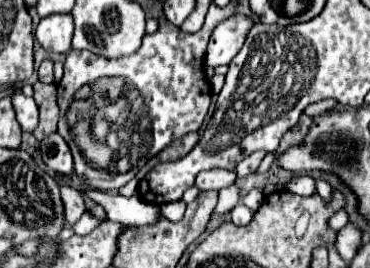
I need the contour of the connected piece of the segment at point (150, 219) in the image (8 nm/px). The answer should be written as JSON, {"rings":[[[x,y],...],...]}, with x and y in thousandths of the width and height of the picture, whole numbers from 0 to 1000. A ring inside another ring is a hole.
{"rings":[[[230,713],[257,757],[278,765],[289,787],[289,810],[338,840],[338,847],[386,847],[414,840],[435,810],[430,772],[414,757],[392,757],[386,743],[365,735],[332,735],[322,720],[278,720],[278,713]]]}

